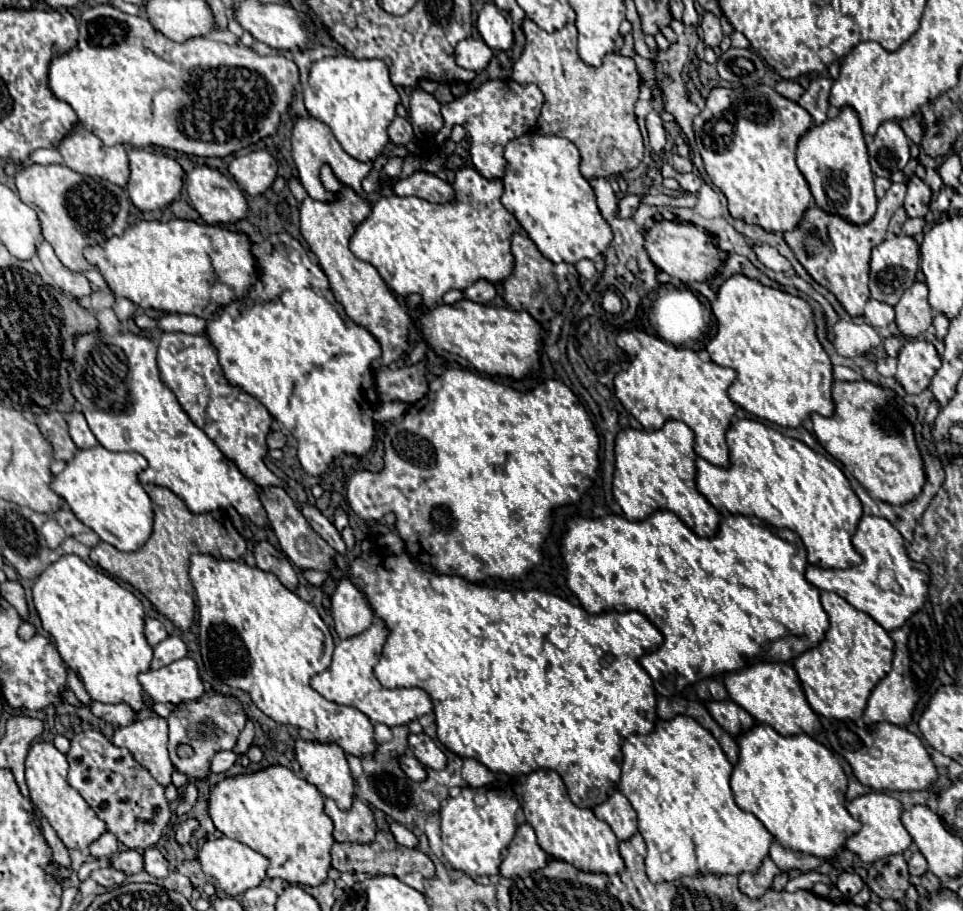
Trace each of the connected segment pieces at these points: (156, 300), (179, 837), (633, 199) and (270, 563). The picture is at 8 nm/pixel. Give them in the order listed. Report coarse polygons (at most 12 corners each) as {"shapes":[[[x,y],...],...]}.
{"shapes":[[[141,221],[87,247],[115,295],[207,321],[257,275],[247,233]],[[185,819],[177,831],[175,841],[187,845],[197,829],[195,819]],[[623,195],[619,217],[631,217],[643,195]],[[267,541],[255,543],[259,569],[277,575],[289,591],[299,587],[289,559]]]}

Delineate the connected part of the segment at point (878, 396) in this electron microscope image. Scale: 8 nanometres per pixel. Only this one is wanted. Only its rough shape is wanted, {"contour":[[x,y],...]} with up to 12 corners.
{"contour":[[835,381],[825,451],[869,497],[917,499],[927,477],[915,407],[869,381]]}

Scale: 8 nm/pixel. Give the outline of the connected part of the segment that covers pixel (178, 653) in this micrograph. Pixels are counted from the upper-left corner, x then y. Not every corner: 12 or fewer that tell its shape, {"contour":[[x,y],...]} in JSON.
{"contour":[[169,635],[153,647],[151,669],[187,655],[185,643]]}

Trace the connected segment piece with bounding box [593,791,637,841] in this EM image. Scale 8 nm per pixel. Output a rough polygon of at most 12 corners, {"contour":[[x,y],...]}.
{"contour":[[615,791],[593,813],[609,823],[619,841],[637,833],[637,813]]}

